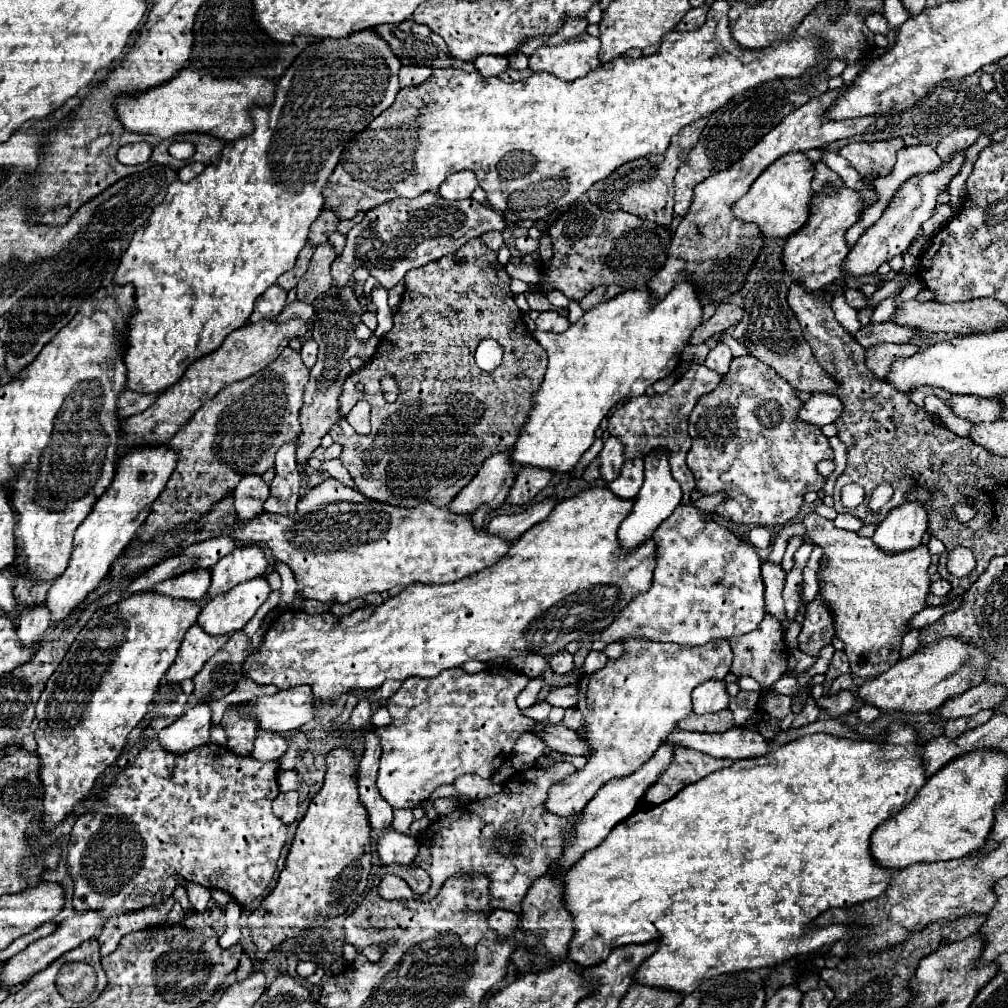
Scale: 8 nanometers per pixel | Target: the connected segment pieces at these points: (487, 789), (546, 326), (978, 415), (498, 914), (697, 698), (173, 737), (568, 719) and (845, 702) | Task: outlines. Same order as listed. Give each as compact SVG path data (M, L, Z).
M461 776L455 782L457 796L469 796L471 800L479 800L483 796L493 796L501 790L501 786L493 778L479 778L479 776Z
M541 312L537 318L537 328L545 332L565 332L569 326L569 320L557 312Z
M951 396L949 406L955 416L965 418L973 424L979 422L995 422L1001 416L1001 404L995 398L979 398L979 396Z
M491 910L487 924L499 938L501 936L511 938L511 932L515 932L515 924L519 924L519 914L511 914L511 912L503 912L503 910Z
M709 680L699 684L693 694L693 712L695 714L713 714L727 708L727 692L723 680Z
M209 702L191 706L177 722L159 732L159 742L167 752L183 754L211 742L211 708Z
M569 708L569 710L565 710L563 724L565 724L567 728L571 728L571 730L581 730L583 720L581 720L581 716L579 716L579 710L577 710L577 708Z
M843 690L839 694L833 694L833 696L823 696L817 700L817 708L829 712L833 718L841 716L841 714L847 714L851 708L853 708L853 702L855 702L855 696L849 692L849 690Z

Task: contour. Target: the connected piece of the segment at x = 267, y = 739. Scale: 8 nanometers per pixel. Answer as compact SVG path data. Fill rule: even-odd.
M257 732L255 738L255 748L251 752L251 756L259 762L269 762L269 760L277 760L287 752L287 742L283 740L281 734L277 732Z

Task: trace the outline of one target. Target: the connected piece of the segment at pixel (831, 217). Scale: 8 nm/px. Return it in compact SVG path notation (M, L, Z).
M841 188L839 192L829 192L829 196L821 194L821 198L817 194L811 204L809 222L803 226L803 230L787 238L781 262L789 272L791 280L799 284L805 292L817 292L823 286L831 284L835 278L843 276L841 264L849 252L845 244L845 232L849 226L857 222L859 208L861 208L859 194L851 192L849 188Z

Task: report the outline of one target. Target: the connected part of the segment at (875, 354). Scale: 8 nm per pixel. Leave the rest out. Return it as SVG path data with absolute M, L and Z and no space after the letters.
M875 344L865 350L865 364L873 372L873 376L883 378L883 372L893 364L897 358L907 358L919 352L915 344Z

